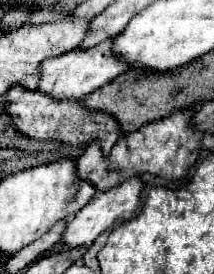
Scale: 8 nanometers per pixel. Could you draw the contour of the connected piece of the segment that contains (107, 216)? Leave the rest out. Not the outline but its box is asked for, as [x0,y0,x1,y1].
[61,178,143,248]

